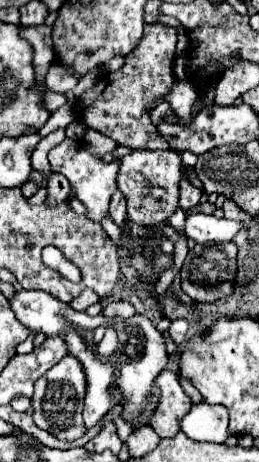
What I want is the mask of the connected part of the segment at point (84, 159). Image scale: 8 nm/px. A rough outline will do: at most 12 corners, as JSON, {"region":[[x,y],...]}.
{"region":[[64,139],[48,153],[72,195],[100,223],[118,189],[118,165]]}

